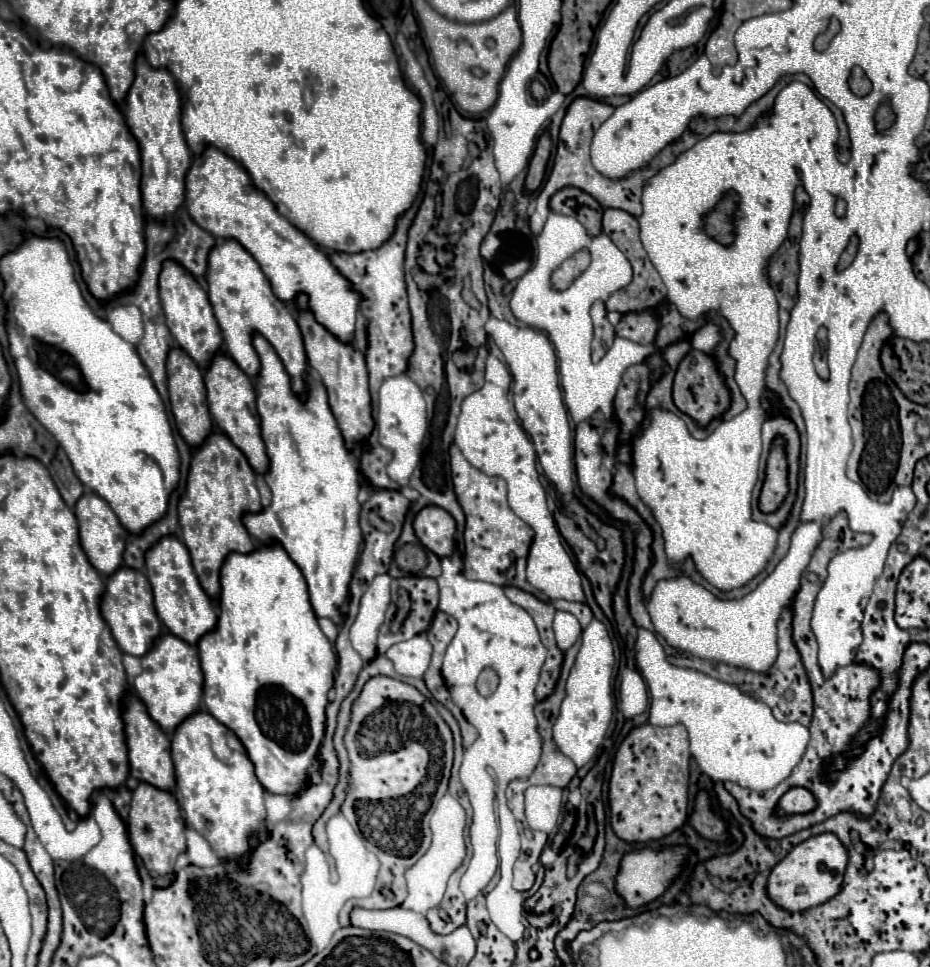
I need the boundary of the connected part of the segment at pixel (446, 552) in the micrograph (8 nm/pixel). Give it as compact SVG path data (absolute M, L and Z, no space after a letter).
M426 506L414 518L414 532L418 540L436 556L450 556L454 548L454 518L440 506Z

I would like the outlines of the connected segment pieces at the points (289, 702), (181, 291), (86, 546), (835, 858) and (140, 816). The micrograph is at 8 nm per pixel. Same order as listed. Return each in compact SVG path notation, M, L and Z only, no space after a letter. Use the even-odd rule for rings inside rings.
M270 542L270 544L262 544L256 550L248 552L248 554L240 554L240 552L230 552L220 568L220 616L218 622L214 626L214 630L206 632L200 640L198 640L198 654L200 654L200 666L204 672L204 686L202 686L202 702L204 708L222 724L226 724L244 744L250 762L254 762L254 772L260 780L260 784L274 794L298 794L312 772L318 772L318 760L314 758L318 754L322 736L324 736L324 722L326 722L326 704L328 704L328 690L334 684L334 668L336 668L336 654L332 650L330 640L324 636L324 632L318 626L314 608L310 604L308 598L308 588L306 588L306 580L300 572L300 568L290 560L290 556L286 554L286 550L282 548L282 544L278 542Z
M174 260L162 262L162 270L158 276L158 290L160 290L160 302L166 316L166 324L174 334L176 342L192 356L194 362L206 368L210 364L210 358L214 358L214 354L222 348L222 334L218 322L214 320L210 302L206 300L206 290L186 268L182 268Z
M88 492L84 494L76 506L74 506L74 514L78 520L78 528L80 528L80 544L82 550L86 552L90 564L94 564L94 568L104 574L110 576L110 572L114 572L114 568L122 566L122 552L126 546L126 528L120 524L120 520L114 516L112 508L106 504L106 500L102 500L98 494Z
M818 834L802 844L794 846L770 872L766 892L770 900L790 912L800 912L818 904L824 904L838 894L842 886L842 872L846 870L846 848L834 834Z
M140 782L132 790L132 802L130 802L130 816L128 816L128 832L134 852L144 860L148 870L156 870L160 876L174 870L174 862L180 852L186 850L186 838L184 838L184 818L180 804L170 790L160 790L148 782ZM144 828L150 828L146 832Z

